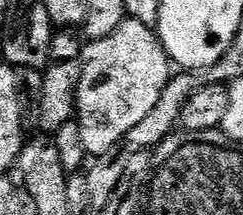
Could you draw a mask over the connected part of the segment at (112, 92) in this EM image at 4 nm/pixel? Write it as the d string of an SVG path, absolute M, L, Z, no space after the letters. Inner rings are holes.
M126 19L107 39L89 41L80 50L75 94L75 124L86 154L112 154L112 149L124 142L127 131L155 107L170 76L171 62L148 25Z

